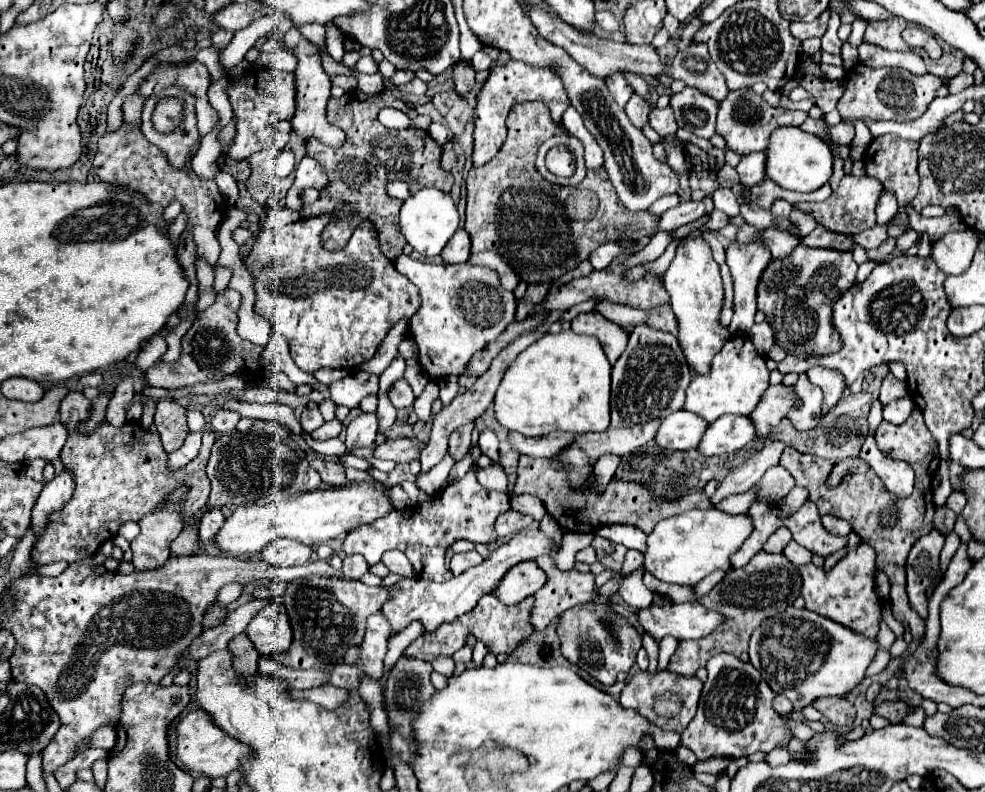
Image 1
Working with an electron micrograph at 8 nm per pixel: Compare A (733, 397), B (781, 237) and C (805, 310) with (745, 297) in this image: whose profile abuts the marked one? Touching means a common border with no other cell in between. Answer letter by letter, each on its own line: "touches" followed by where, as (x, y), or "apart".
A: touches (740, 334)
B: touches (766, 247)
C: touches (759, 282)

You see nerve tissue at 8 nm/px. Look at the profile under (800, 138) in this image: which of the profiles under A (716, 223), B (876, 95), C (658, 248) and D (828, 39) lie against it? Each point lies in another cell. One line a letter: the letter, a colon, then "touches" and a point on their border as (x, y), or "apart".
A: apart
B: apart
C: apart
D: apart

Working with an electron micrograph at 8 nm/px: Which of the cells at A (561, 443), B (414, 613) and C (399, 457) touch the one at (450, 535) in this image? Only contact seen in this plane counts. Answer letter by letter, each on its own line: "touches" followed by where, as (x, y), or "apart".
A: apart
B: touches (433, 580)
C: apart

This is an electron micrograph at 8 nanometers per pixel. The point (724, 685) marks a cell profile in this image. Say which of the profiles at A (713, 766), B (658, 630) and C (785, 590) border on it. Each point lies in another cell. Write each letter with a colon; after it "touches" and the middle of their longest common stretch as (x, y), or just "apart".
A: touches (714, 757)
B: apart
C: touches (729, 653)

